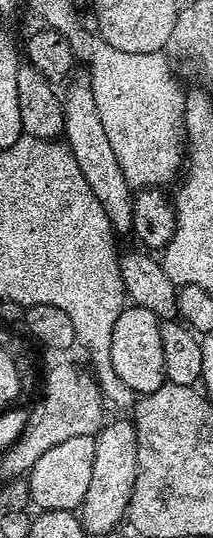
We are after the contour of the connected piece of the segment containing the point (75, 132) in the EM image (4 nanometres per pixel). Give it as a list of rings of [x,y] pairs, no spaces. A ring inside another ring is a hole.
[[[82,74],[74,80],[66,83],[65,94],[63,92],[63,97],[60,99],[63,141],[69,147],[71,156],[75,156],[75,164],[79,164],[79,172],[83,172],[83,180],[87,180],[87,188],[91,188],[93,198],[99,204],[99,208],[103,208],[114,235],[132,235],[134,191],[130,187],[127,176],[123,176],[123,168],[119,168],[119,156],[115,156],[111,148],[111,140],[107,140],[107,131],[103,128],[103,120],[95,104],[92,79]]]

